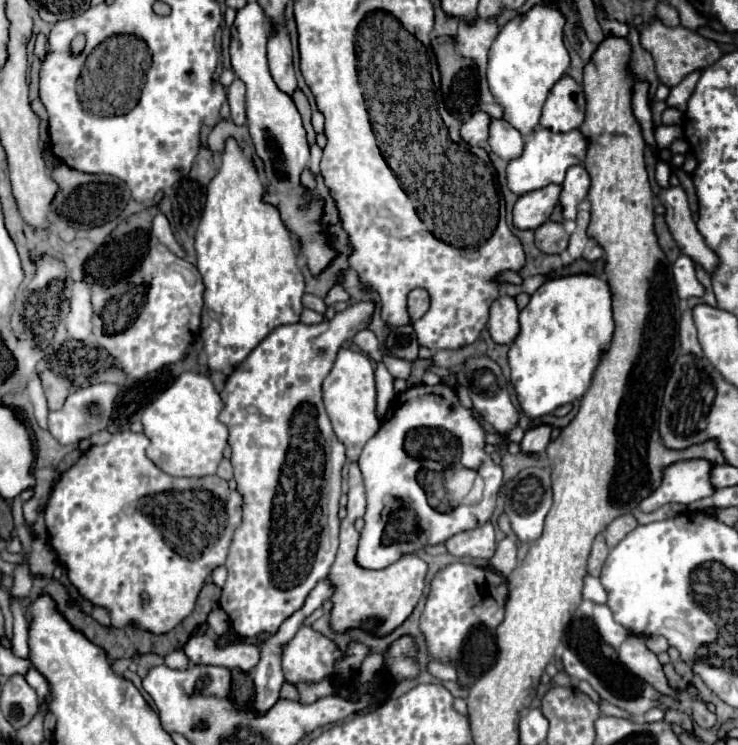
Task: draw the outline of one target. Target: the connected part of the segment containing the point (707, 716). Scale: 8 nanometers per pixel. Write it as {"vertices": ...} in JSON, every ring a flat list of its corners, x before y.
{"vertices":[[693,702,693,720,701,728,713,728,717,724,717,716,705,708,703,702]]}

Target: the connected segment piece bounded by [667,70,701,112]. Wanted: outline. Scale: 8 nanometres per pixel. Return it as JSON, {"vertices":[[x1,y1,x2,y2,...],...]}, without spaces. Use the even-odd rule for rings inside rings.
{"vertices":[[695,70,689,76,685,76,677,86,673,86,671,94,667,98,667,104,677,108,677,110,681,110,681,112,685,112,687,110,687,102,691,98,691,92,695,90,695,84,697,84,699,76,701,76,701,70]]}

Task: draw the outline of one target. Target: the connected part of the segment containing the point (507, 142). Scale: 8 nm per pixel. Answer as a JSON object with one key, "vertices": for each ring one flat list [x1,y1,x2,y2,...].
{"vertices":[[493,120,491,132,489,132,489,144,497,156,501,156,503,160,509,162,509,160,515,160,523,154,525,138,507,120]]}

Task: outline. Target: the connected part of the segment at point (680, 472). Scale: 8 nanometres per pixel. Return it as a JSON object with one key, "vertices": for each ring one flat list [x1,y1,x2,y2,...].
{"vertices":[[703,458,679,460,663,470,663,480,657,490,641,500,643,512,653,512,665,504,679,502,689,506,695,500,713,496,715,486,711,484,713,464]]}

